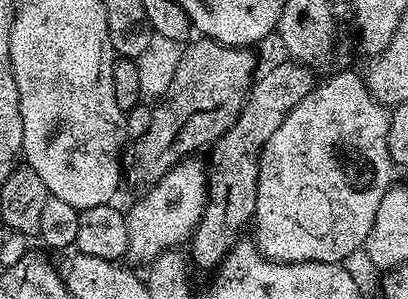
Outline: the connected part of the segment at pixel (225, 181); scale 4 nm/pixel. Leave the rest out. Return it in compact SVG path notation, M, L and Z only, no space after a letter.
M295 61L283 62L277 67L270 68L264 76L261 74L253 82L252 90L248 92L248 99L238 113L234 125L230 125L230 129L222 138L211 144L212 164L209 162L206 167L208 172L208 200L205 202L204 212L190 240L190 248L192 247L192 255L190 251L191 262L195 266L197 263L202 270L208 271L207 273L213 272L219 267L221 260L228 255L228 250L241 238L240 230L253 222L255 195L258 193L259 157L263 151L263 146L266 145L266 141L269 141L270 135L277 132L282 121L286 120L287 114L318 83L317 77L312 76L315 75L313 68L305 67L304 64Z

